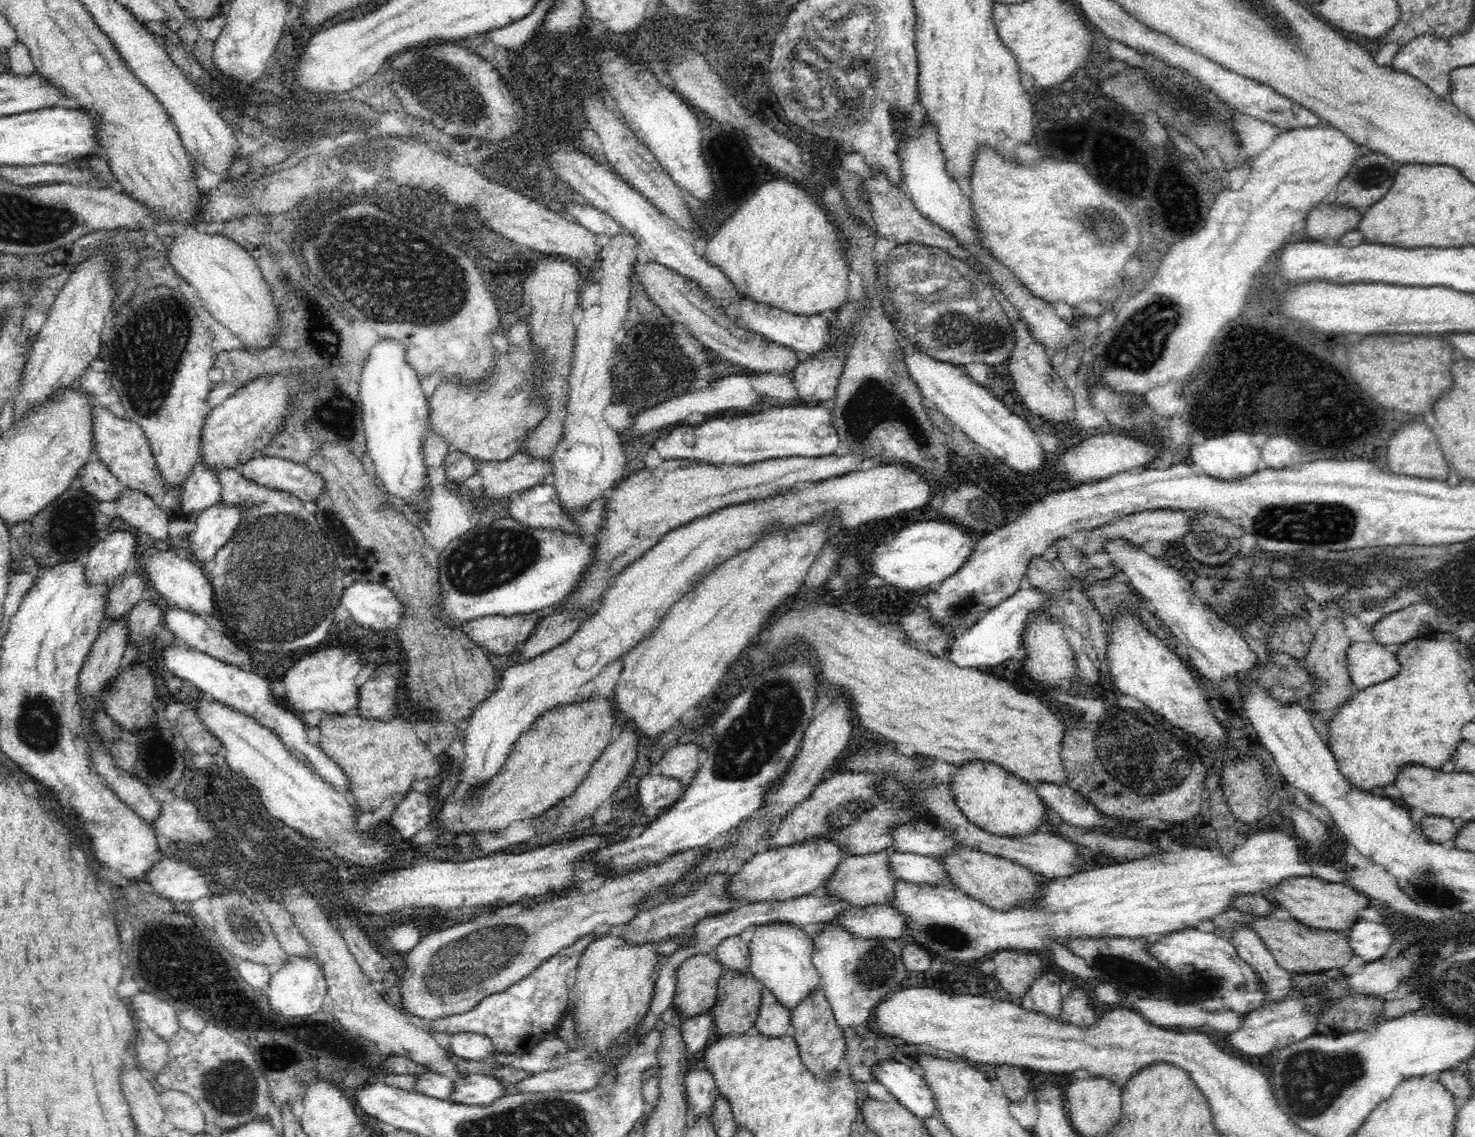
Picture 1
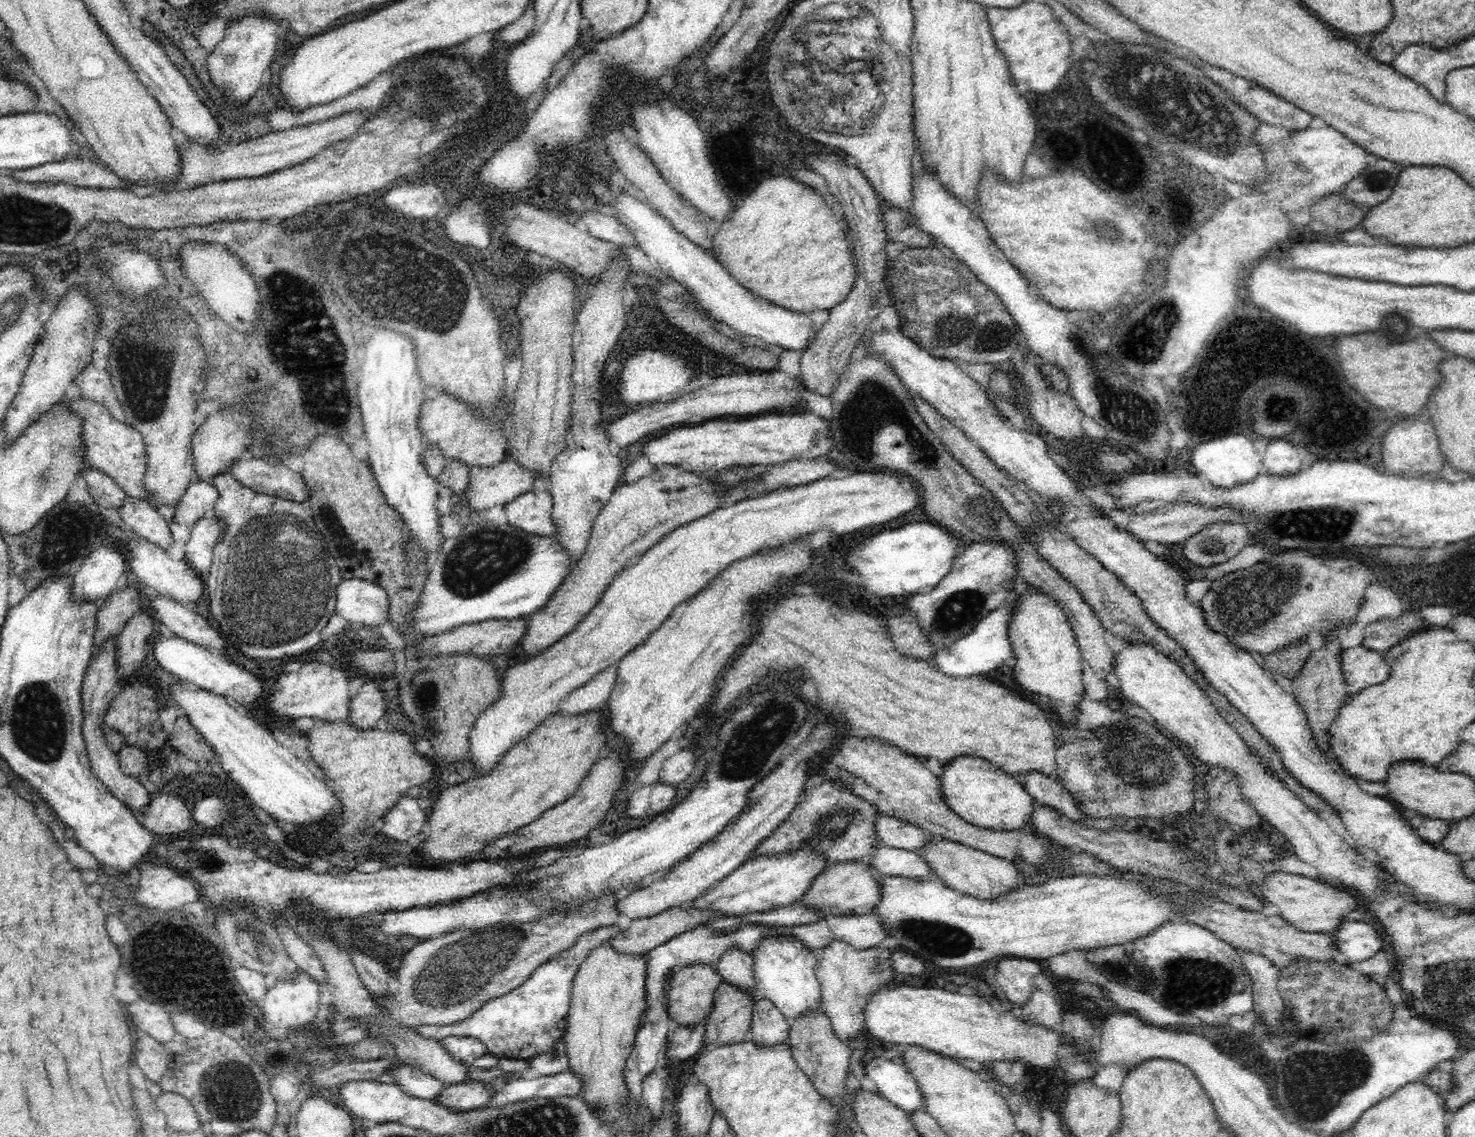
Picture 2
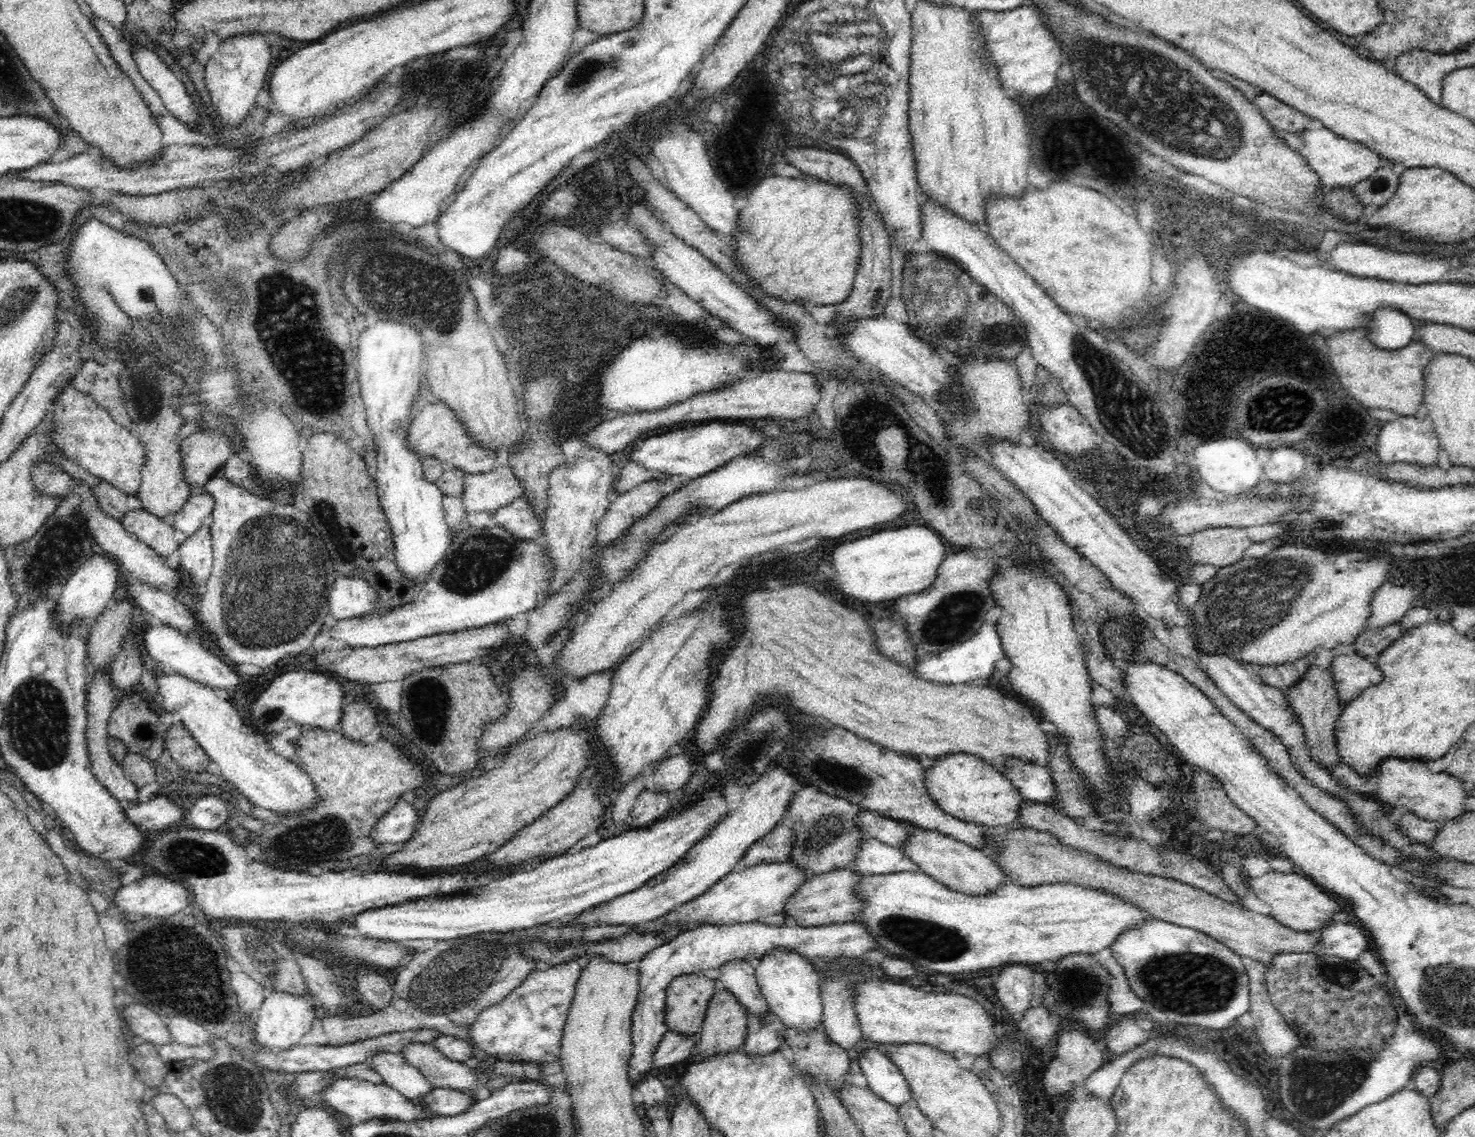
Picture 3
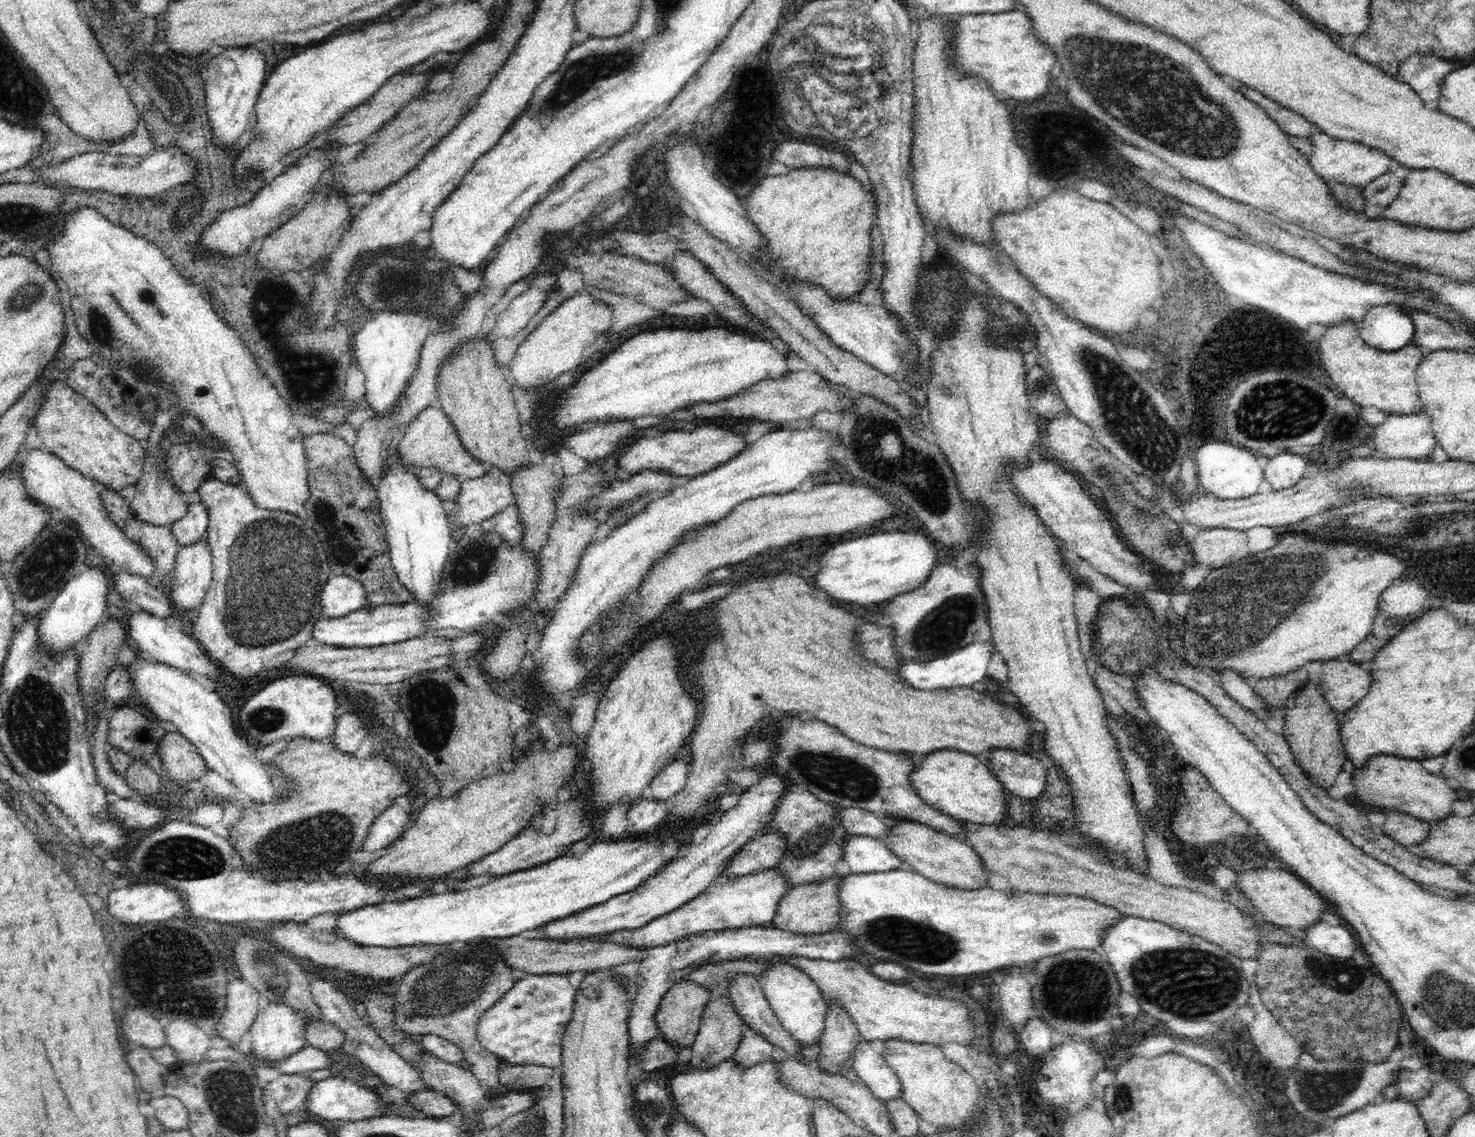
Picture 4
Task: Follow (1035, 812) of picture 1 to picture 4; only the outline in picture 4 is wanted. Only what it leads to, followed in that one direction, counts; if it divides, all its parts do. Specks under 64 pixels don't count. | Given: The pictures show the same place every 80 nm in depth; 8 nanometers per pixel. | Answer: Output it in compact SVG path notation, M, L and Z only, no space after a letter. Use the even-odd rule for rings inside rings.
M954 749L927 754L911 772L911 780L920 799L940 814L978 825L1001 826L1010 821L1006 810L1012 794L1006 791L1004 784L996 779L983 760L973 754Z

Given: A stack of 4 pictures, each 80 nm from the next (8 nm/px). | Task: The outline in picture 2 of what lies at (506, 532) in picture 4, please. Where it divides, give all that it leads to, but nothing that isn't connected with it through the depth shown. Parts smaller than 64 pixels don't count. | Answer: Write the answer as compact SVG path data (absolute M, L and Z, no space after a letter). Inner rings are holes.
M533 490L519 494L504 505L506 522L528 534L550 536L557 526L552 522L552 495L549 490Z

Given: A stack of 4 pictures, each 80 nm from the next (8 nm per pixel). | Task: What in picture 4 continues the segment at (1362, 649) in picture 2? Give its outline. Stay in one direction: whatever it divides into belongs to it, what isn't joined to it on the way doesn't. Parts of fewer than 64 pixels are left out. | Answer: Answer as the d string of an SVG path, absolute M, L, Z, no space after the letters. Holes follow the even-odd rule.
M1336 658L1324 663L1319 677L1323 697L1339 716L1368 692L1373 679L1370 666L1371 661L1341 662Z

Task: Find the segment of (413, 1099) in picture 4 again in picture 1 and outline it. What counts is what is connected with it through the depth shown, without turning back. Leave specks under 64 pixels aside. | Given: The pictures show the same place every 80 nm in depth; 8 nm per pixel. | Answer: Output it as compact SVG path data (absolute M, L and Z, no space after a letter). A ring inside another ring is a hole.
M474 1074L462 1080L455 1078L454 1088L449 1100L458 1103L486 1104L502 1098L506 1095L504 1086L494 1078L486 1074Z

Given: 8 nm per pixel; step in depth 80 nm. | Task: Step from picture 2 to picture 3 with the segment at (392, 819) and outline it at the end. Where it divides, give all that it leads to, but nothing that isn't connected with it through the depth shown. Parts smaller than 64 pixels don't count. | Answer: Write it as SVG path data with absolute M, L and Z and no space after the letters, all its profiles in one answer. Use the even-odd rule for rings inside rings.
M399 799L391 810L374 826L369 834L372 841L381 844L404 844L418 828L420 818L413 805Z

